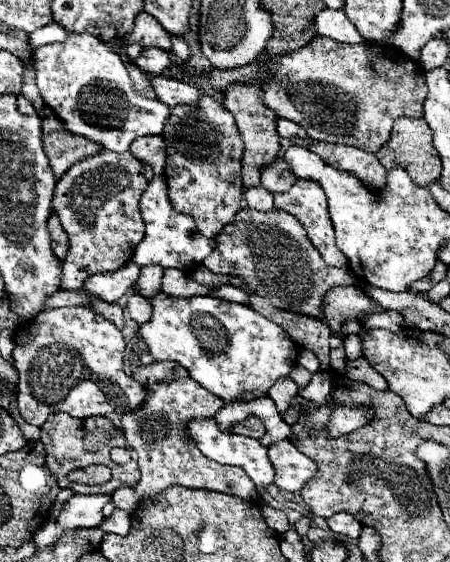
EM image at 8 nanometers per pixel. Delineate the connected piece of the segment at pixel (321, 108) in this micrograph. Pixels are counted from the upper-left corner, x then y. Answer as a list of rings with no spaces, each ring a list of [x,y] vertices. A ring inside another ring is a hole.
[[[316,37],[310,45],[296,49],[294,53],[256,61],[232,71],[212,69],[196,77],[212,81],[218,91],[224,91],[228,85],[242,79],[262,81],[266,105],[276,111],[278,117],[306,127],[310,139],[350,145],[368,153],[376,153],[390,141],[394,119],[424,117],[424,69],[398,49],[378,43],[346,45],[330,37]],[[262,73],[272,73],[272,77],[262,81]]]

